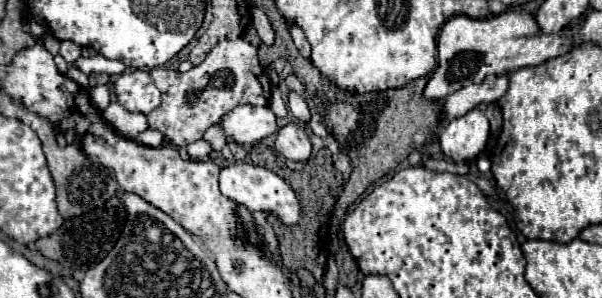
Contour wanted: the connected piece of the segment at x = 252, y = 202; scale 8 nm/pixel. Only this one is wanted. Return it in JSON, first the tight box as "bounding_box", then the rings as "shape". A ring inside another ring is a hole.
{"bounding_box":[219,162,299,226],"shape":[[[245,162],[225,166],[225,168],[221,168],[219,184],[221,184],[223,196],[249,208],[251,212],[273,212],[287,226],[293,226],[299,222],[299,202],[295,198],[295,192],[291,190],[291,186],[283,178],[279,178],[275,172],[271,172],[263,166],[245,164]]]}

